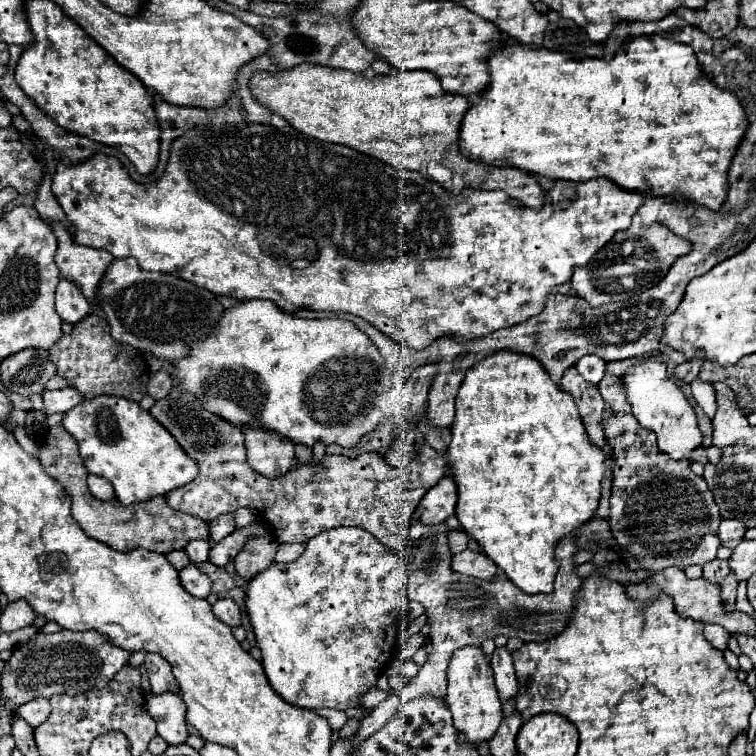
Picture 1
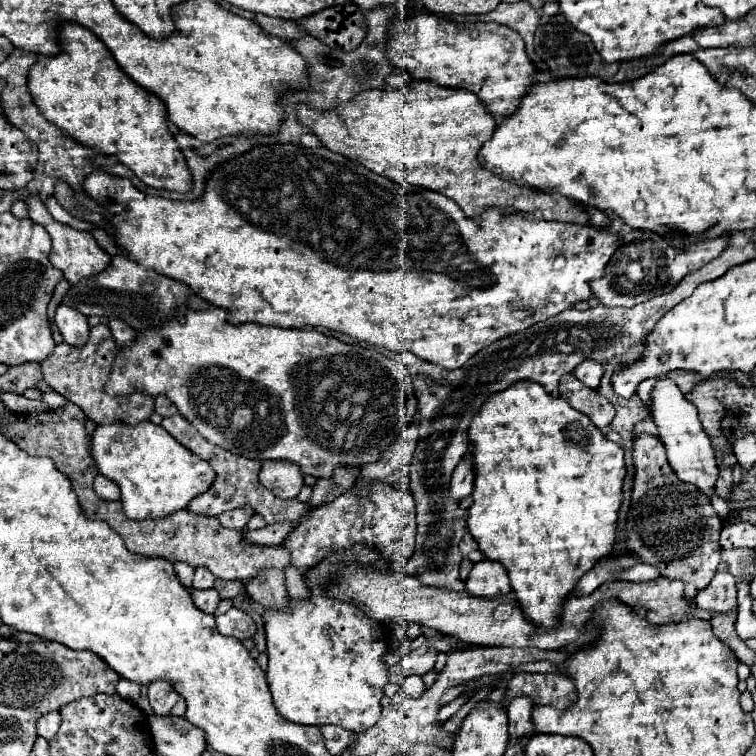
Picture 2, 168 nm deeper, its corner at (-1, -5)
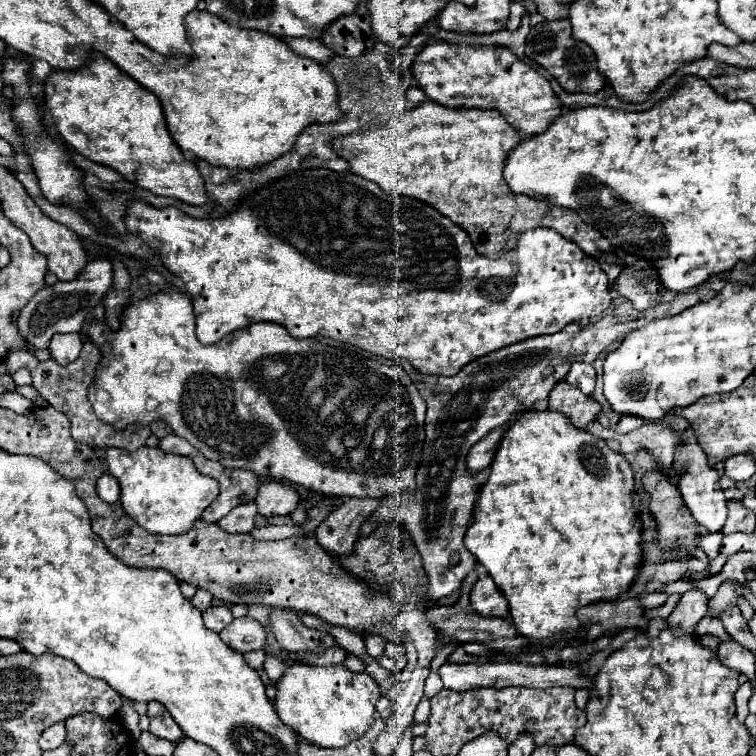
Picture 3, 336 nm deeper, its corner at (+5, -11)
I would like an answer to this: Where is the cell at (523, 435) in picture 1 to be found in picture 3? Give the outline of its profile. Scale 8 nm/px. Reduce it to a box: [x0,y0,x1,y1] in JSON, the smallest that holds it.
[464,411,644,639]

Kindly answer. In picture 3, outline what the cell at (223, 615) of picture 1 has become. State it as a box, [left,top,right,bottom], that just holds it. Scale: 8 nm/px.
[220,617,266,653]

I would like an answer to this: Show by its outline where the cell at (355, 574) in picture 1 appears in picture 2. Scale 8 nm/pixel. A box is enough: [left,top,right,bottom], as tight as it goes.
[264,545,392,733]

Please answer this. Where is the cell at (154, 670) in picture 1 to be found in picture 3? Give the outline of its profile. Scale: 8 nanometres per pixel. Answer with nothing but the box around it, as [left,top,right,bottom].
[148,701,184,743]

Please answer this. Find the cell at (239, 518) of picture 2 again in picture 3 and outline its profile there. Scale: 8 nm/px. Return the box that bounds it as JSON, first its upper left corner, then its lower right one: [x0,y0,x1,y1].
[218,503,256,533]

